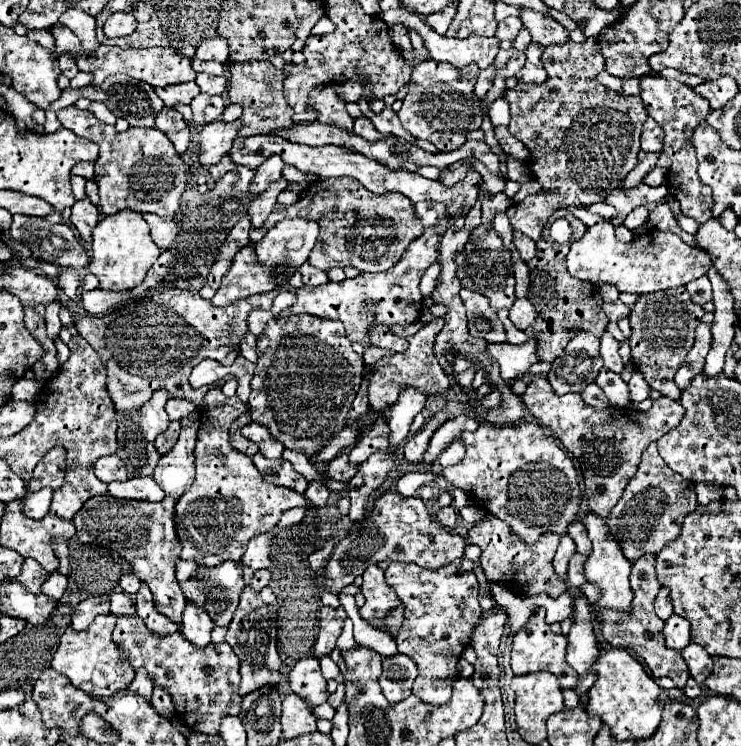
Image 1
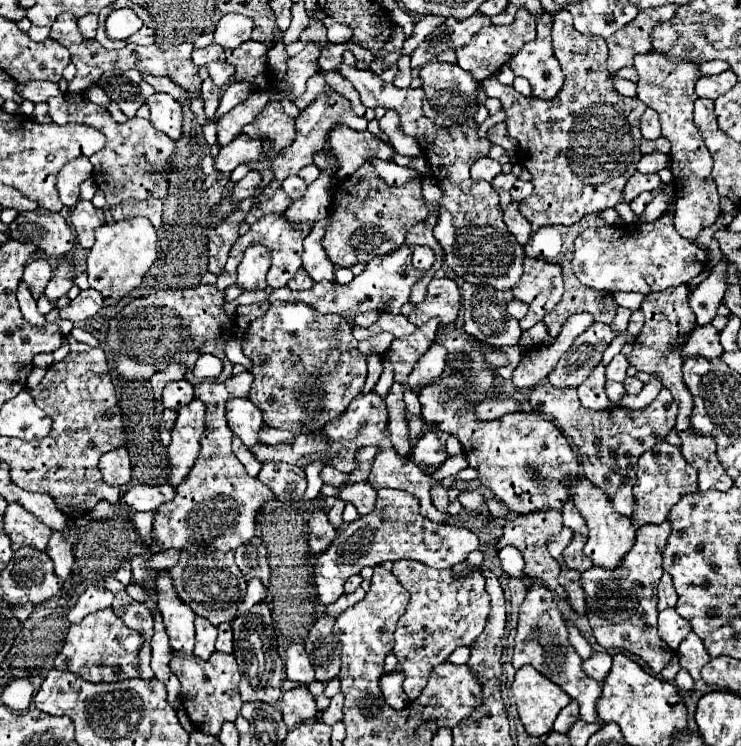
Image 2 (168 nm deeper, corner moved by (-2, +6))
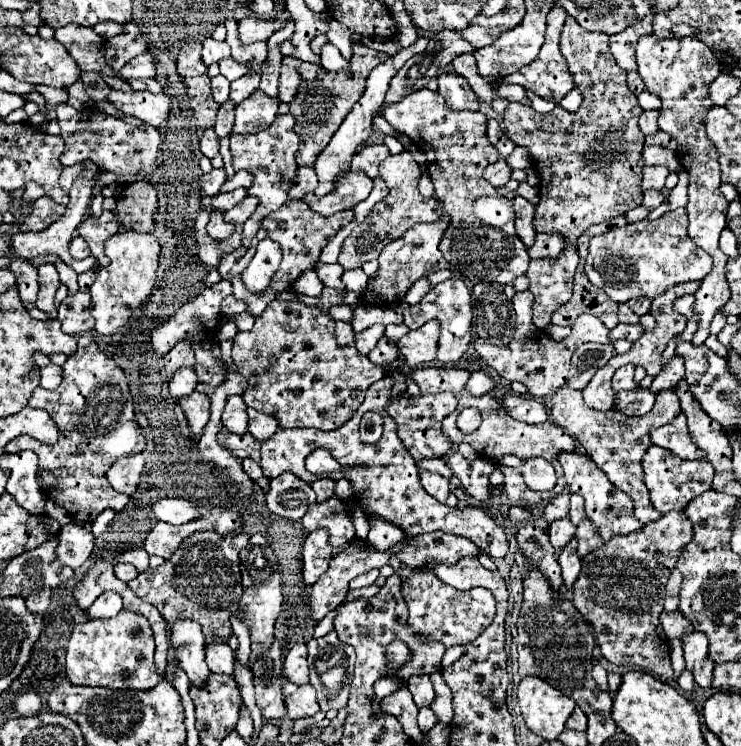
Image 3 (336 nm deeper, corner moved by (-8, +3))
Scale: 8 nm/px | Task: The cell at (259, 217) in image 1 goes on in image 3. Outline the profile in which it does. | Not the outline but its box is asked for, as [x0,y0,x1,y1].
[282,45,385,167]

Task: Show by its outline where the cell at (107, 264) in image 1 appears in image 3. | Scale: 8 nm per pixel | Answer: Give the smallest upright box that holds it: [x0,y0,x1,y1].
[91,231,161,335]

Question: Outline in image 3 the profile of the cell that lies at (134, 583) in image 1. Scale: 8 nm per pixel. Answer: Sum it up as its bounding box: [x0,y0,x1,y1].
[115,563,139,583]

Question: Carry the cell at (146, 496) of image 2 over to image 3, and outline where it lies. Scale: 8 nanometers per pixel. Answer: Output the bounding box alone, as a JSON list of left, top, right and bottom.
[151,499,199,525]

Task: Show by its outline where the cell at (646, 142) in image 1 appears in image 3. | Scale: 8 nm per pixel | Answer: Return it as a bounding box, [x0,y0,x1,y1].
[639,111,659,135]

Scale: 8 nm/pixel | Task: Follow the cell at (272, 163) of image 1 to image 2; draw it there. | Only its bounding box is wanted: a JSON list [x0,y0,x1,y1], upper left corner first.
[229,170,259,202]

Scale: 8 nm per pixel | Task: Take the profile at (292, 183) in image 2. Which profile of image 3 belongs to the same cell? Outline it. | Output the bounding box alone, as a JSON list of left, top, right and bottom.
[303,171,373,215]

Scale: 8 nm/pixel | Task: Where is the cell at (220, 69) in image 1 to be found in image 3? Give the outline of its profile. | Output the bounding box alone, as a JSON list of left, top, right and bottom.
[203,37,231,65]

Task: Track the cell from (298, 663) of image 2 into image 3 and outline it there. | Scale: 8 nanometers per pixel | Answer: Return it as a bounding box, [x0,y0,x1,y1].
[285,643,309,685]

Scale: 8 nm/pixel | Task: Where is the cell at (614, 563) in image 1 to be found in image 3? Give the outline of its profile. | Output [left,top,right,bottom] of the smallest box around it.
[559,453,643,543]

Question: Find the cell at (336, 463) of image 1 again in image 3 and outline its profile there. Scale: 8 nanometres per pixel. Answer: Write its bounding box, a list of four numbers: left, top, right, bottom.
[311,477,337,503]

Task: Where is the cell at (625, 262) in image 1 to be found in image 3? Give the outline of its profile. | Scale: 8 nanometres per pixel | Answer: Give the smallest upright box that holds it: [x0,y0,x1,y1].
[585,209,711,303]

